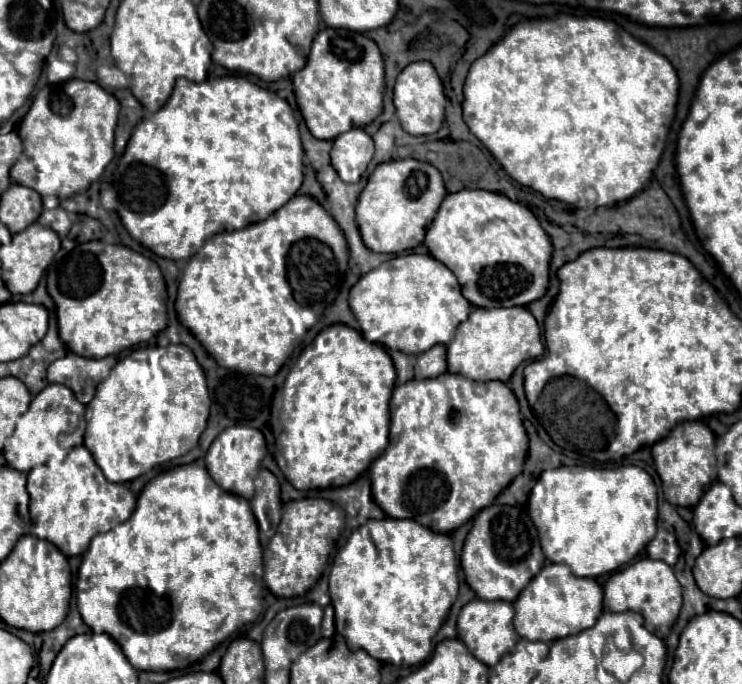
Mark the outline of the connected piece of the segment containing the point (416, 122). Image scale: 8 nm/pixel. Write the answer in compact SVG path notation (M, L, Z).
M424 60L412 62L398 74L394 86L394 106L396 106L396 116L408 134L422 136L422 134L438 132L444 122L444 104L446 104L444 88L430 62Z

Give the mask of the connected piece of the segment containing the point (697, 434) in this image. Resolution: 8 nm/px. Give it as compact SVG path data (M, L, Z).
M682 422L664 440L652 446L654 466L662 480L664 498L674 506L694 508L708 484L716 480L716 456L714 456L714 432L702 422Z

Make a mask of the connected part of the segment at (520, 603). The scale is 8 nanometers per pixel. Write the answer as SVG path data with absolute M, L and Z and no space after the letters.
M546 564L534 580L520 592L514 602L514 628L526 640L552 642L570 634L578 634L596 624L602 614L602 588L592 578L578 578L566 564Z

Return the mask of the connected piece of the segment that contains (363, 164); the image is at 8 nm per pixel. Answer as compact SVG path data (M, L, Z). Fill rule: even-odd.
M352 128L334 140L330 156L344 182L358 182L374 156L374 142L362 128Z

